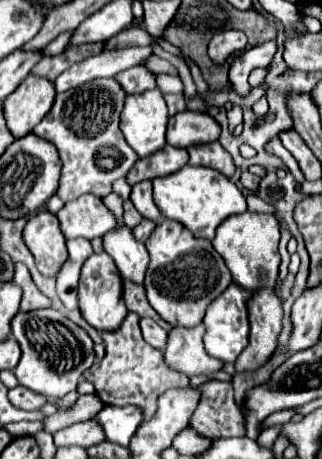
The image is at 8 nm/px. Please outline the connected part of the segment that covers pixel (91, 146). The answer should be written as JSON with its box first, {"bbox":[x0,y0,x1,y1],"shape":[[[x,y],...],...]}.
{"bbox":[34,79,138,201],"shape":[[[94,79],[76,89],[58,93],[50,113],[38,123],[38,127],[34,127],[38,137],[56,145],[64,163],[56,191],[62,201],[78,199],[84,193],[106,197],[112,191],[112,183],[126,177],[134,161],[138,161],[136,151],[126,143],[118,127],[124,97],[126,93],[118,87],[116,79]]]}

